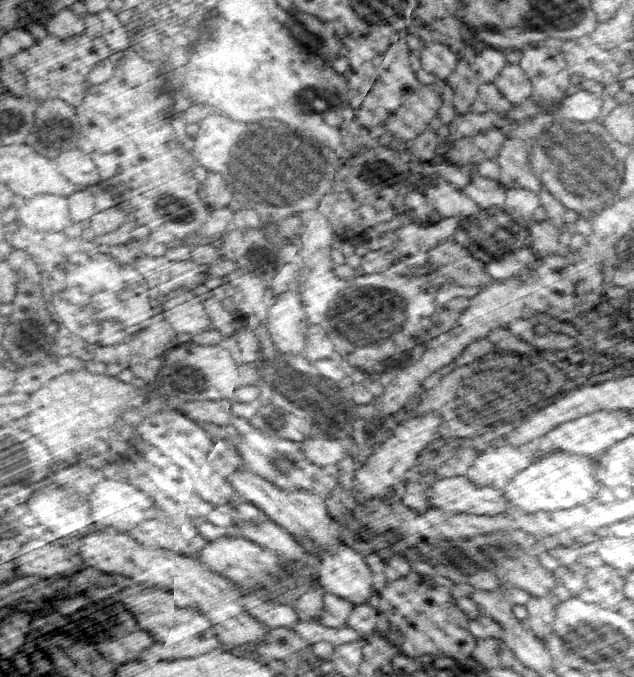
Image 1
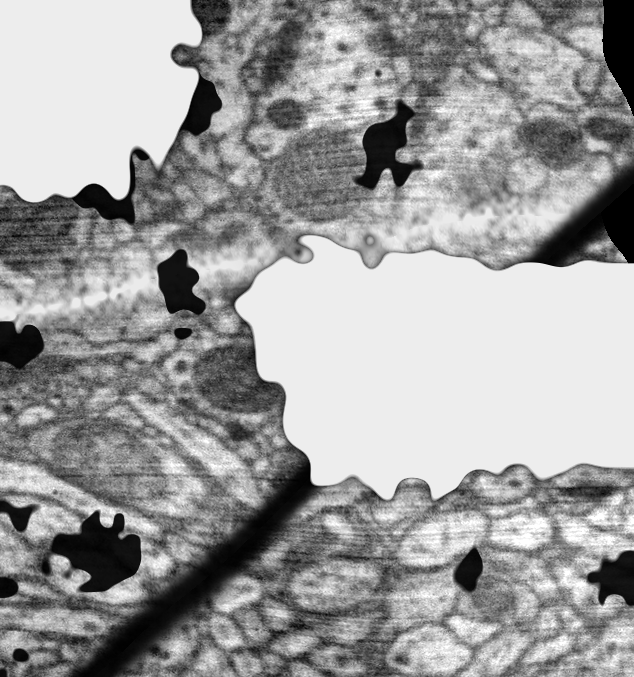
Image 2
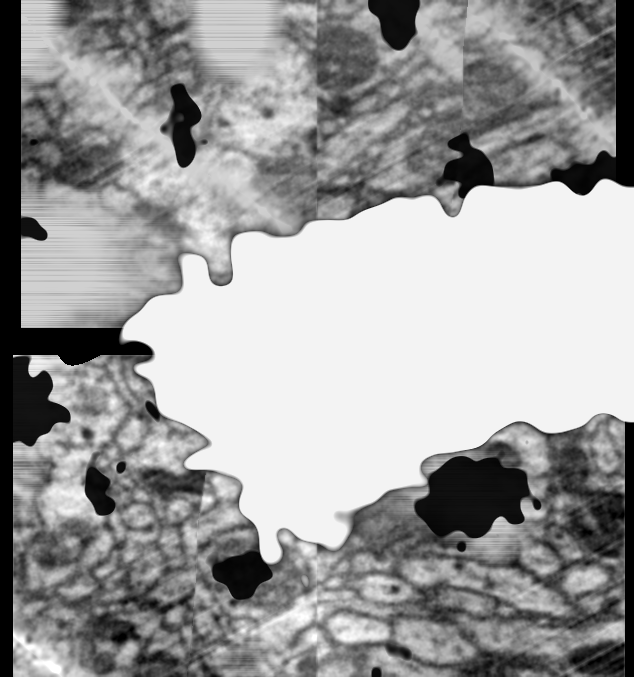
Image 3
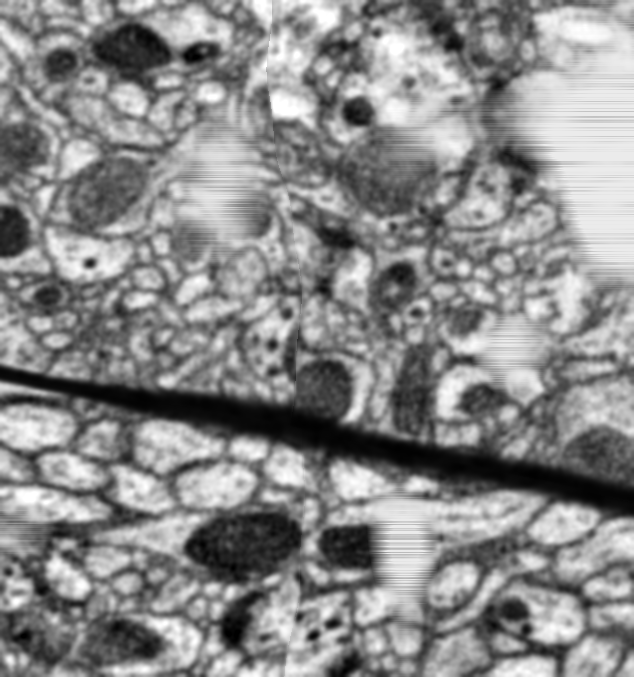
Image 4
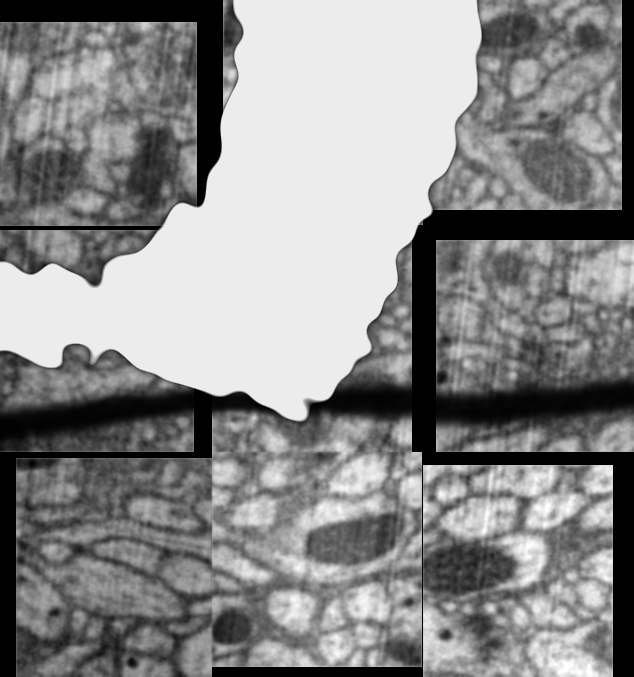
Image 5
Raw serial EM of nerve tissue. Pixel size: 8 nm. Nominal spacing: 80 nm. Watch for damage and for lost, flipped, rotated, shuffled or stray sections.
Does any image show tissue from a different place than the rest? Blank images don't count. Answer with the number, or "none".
none

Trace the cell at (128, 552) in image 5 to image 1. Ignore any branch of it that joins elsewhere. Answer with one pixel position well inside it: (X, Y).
(37, 559)

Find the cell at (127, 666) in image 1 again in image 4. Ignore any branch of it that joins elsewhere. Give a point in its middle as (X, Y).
(546, 618)

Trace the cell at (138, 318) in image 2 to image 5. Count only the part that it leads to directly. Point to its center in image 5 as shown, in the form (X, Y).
(456, 317)

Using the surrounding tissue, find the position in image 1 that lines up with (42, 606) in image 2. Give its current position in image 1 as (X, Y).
(589, 517)

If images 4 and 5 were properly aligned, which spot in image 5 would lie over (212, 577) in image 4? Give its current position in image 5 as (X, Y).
(502, 594)

